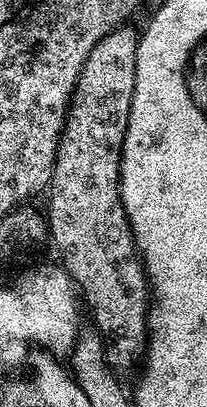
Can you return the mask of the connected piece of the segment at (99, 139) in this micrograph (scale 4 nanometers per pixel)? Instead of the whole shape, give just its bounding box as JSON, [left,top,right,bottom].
[47,26,151,374]

